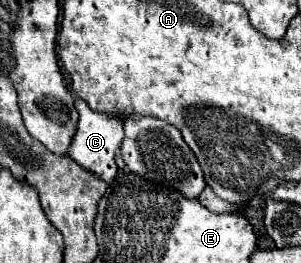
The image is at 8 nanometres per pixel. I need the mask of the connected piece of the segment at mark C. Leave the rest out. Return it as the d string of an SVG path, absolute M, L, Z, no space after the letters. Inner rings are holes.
M75 99L75 107L79 113L79 123L77 123L77 131L73 135L73 141L69 145L67 155L73 157L73 161L77 165L81 165L85 171L97 175L101 181L113 183L113 179L117 175L117 165L115 165L113 157L123 141L123 121L115 115L109 115L109 113L91 111L89 105L83 103L81 99Z

